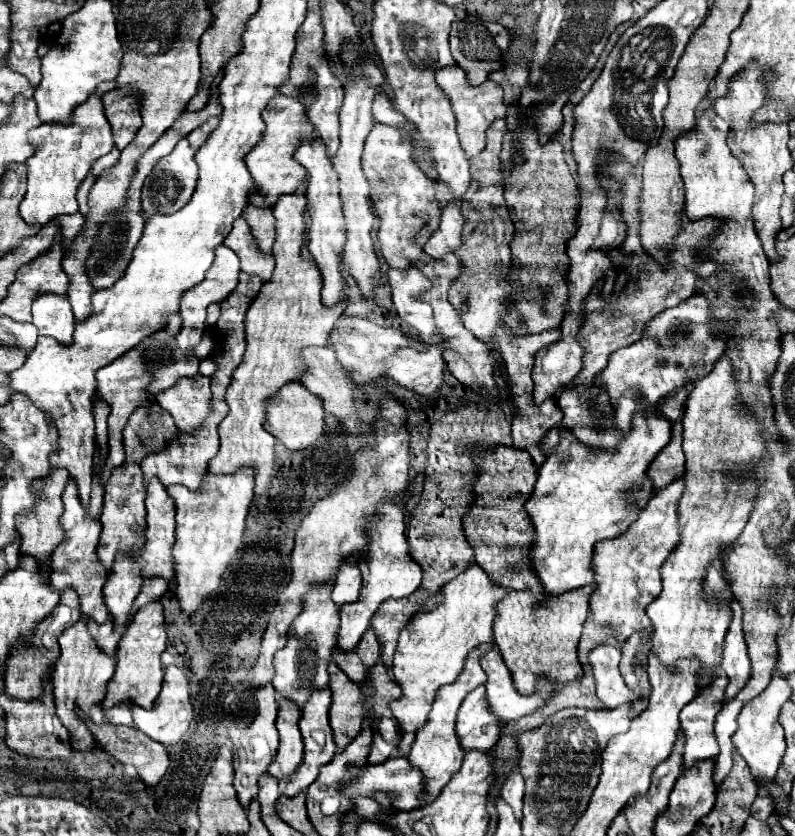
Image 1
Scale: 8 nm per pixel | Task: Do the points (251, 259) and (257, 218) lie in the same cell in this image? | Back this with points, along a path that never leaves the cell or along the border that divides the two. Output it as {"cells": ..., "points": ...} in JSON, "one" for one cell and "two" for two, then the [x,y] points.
{"cells":"two","points":[[241,217],[244,217],[248,221],[248,224],[252,229],[252,234],[256,237],[256,240],[258,241],[260,250],[265,255],[271,255]]}

